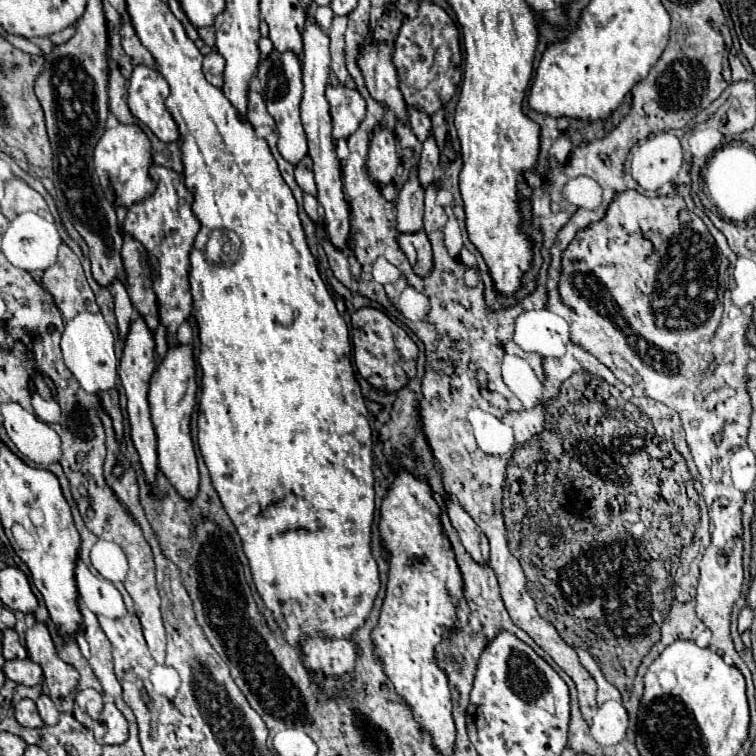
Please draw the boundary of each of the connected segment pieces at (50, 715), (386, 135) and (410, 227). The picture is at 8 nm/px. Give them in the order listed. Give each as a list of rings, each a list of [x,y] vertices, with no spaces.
[[[42,693],[42,695],[36,699],[36,706],[38,713],[40,713],[40,717],[44,719],[46,725],[56,725],[56,723],[58,723],[60,711],[56,709],[56,705],[52,703],[52,699],[50,699],[48,695]]]
[[[380,129],[370,141],[366,169],[376,185],[388,185],[394,181],[398,171],[398,141],[388,129]]]
[[[416,167],[406,181],[406,185],[398,193],[396,201],[398,209],[398,233],[418,233],[422,231],[422,217],[424,217],[424,191],[418,185]]]

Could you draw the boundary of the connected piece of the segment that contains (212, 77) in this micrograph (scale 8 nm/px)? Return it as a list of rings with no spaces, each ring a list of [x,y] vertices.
[[[210,53],[204,57],[204,75],[214,87],[224,85],[224,59],[220,53]]]

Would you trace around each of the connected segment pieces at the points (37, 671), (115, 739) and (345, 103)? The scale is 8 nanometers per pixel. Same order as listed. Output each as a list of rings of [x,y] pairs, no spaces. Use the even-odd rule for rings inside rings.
[[[14,659],[4,663],[4,675],[20,685],[40,685],[42,683],[42,669],[32,663],[30,659]]]
[[[104,703],[104,709],[92,731],[96,741],[102,745],[120,745],[128,739],[128,723],[114,703]]]
[[[338,85],[326,89],[326,99],[330,103],[334,141],[348,139],[358,129],[366,113],[366,103],[362,95],[356,89],[346,89]]]

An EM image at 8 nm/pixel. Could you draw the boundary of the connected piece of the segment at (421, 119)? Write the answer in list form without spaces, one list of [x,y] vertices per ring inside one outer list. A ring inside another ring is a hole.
[[[408,107],[408,115],[410,115],[410,127],[420,143],[424,143],[428,137],[432,137],[432,121],[428,115],[424,115],[422,111],[416,111],[412,107]]]

